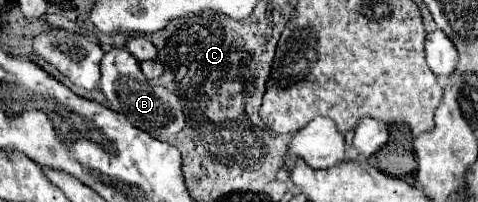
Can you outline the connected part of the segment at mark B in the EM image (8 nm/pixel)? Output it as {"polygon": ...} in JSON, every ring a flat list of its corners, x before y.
{"polygon":[[112,49,104,55,100,91,106,95,108,107,112,111,122,113,134,127,150,133,152,137,172,137,186,125,182,99,178,95,172,95,172,91,158,85,156,81,148,81,138,61,126,49]]}

